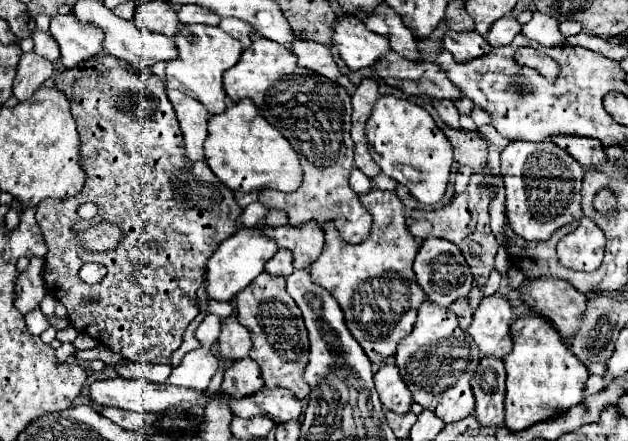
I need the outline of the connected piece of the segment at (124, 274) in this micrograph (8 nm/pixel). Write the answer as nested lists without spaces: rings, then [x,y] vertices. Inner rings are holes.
[[[105,55],[63,71],[57,77],[57,85],[73,85],[69,103],[81,137],[81,165],[87,171],[87,179],[85,187],[75,197],[67,201],[43,201],[43,205],[37,209],[35,217],[49,245],[43,269],[47,293],[57,297],[67,307],[67,317],[79,333],[95,337],[95,341],[115,353],[121,353],[125,359],[169,359],[171,353],[183,343],[181,337],[187,325],[199,315],[195,293],[203,285],[205,263],[227,237],[237,233],[241,207],[235,203],[231,189],[227,189],[211,173],[205,161],[193,163],[185,157],[181,129],[167,97],[165,83],[151,71],[135,69],[117,57]],[[87,201],[93,201],[99,207],[91,221],[85,221],[77,215],[79,205]],[[105,221],[117,225],[123,231],[123,239],[115,249],[89,251],[79,243],[79,239],[75,239],[79,231],[87,231],[91,225]],[[89,261],[107,267],[107,275],[95,285],[89,285],[79,277],[79,269]]]

